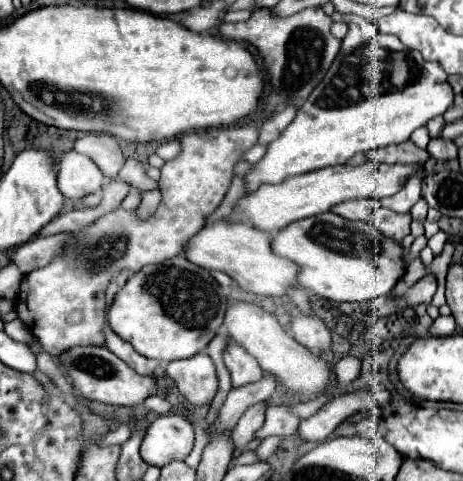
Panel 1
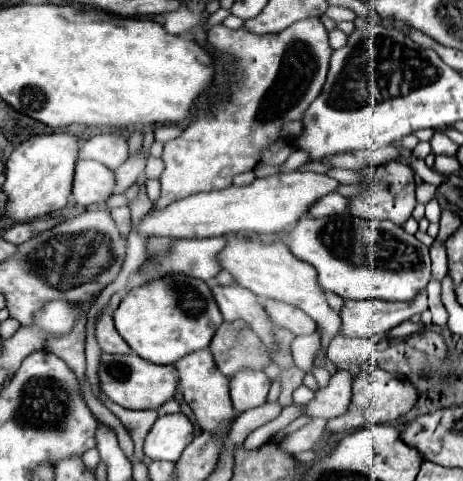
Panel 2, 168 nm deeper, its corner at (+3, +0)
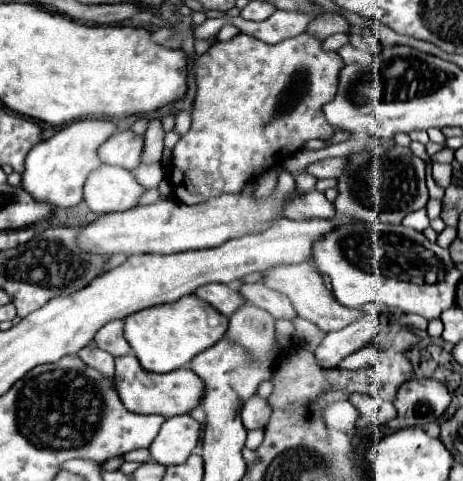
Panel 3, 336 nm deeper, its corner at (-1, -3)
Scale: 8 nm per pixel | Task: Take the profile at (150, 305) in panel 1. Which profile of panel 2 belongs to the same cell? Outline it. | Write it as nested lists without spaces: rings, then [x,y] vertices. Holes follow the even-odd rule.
[[[174,274],[132,288],[114,312],[114,322],[140,358],[152,364],[176,364],[178,358],[206,348],[224,320],[204,280]]]

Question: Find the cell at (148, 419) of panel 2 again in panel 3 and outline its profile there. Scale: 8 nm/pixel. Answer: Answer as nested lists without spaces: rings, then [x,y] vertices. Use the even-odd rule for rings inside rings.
[[[84,347],[82,351],[78,351],[78,357],[94,367],[96,371],[100,371],[106,379],[114,379],[114,357],[102,349],[96,349],[96,347]]]

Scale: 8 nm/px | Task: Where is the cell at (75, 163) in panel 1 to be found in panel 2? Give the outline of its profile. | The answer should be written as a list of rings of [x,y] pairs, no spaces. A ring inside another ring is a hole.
[[[78,160],[72,194],[78,204],[102,204],[114,192],[114,172],[96,160]]]

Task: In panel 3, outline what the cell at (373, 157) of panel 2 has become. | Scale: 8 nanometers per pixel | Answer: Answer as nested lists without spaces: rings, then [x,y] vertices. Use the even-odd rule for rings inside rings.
[[[328,157],[322,161],[316,161],[312,165],[306,167],[306,173],[314,175],[316,179],[324,179],[324,177],[340,177],[346,171],[348,165],[348,157]]]

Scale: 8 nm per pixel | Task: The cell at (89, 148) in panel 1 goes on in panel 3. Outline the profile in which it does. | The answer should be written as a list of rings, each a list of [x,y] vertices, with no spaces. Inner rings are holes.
[[[132,131],[116,133],[98,147],[98,157],[102,163],[118,165],[128,171],[140,165],[140,153],[142,153],[142,137],[134,135]]]

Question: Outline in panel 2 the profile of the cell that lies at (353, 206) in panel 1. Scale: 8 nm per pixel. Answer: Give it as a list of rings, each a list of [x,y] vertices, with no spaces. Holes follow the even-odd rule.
[[[332,192],[330,196],[322,196],[322,200],[314,202],[310,206],[310,212],[308,216],[334,216],[334,214],[342,214],[346,212],[346,206],[348,206],[348,198]]]

